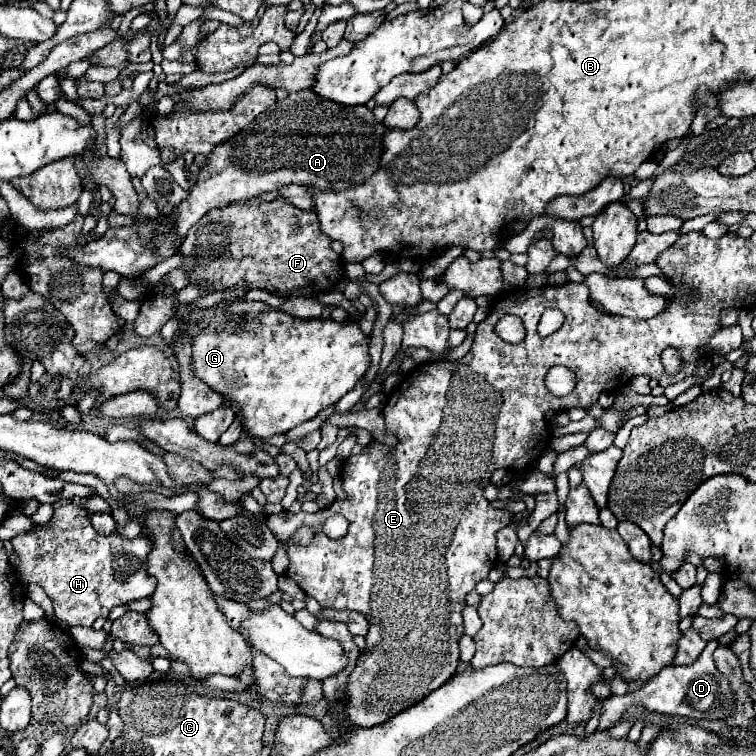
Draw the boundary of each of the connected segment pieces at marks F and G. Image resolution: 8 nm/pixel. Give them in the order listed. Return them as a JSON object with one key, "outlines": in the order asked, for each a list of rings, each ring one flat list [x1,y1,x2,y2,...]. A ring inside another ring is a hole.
{"outlines":[[[252,198,204,214,204,218,200,218,198,224,188,230,188,236,180,246,180,268,190,274,190,284,208,286,208,294,234,290,234,286,238,284,246,284,248,290,260,288,266,292,276,292,276,296,282,298,288,298,294,288,312,288,318,294,334,290,340,284,342,276,346,276,344,260,332,250,330,244,332,240,320,230,320,222,314,210,300,210,288,206,288,202,284,202,282,198,272,202]],[[238,302,226,308,206,308,194,312,190,312,190,308,184,304,178,308,178,312,192,324,190,336,194,338,192,360,196,374,200,374,200,378,230,404,236,402,240,414,244,416,244,432,252,438,268,440,274,434,284,434,294,426,314,418,320,410,336,404,346,392,350,392,366,374,370,364,370,338,360,332,354,320,346,324,320,318,302,320,284,312,276,312,264,302]]]}

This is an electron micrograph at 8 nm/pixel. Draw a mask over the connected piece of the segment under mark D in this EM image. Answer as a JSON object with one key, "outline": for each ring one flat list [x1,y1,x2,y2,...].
{"outline":[[708,642,708,646,704,648,704,654,700,654,700,658,694,664,668,666,668,670,662,670,660,674,656,674,656,678,646,682,636,692,626,692,622,696,610,696,604,702,598,730,606,730,606,728,614,726,620,720,620,716,624,714,624,710,634,704,640,704,652,712,676,714,676,716,686,716,686,718,694,718,694,720,726,720,736,710,736,696,730,688,728,678,724,674,720,674,720,670,716,668,716,664,712,660,712,652,716,650,716,646,718,646,718,642]]}

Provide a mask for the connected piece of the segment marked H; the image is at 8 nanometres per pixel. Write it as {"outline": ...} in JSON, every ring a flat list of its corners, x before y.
{"outline":[[72,502,58,506,48,524,36,526,36,530,14,536,12,546,20,556,20,566,18,566,20,578,24,582,40,584,54,604,56,618,66,622,68,626,76,626,76,624,92,626,92,622,96,618,100,618,100,616,106,618,114,606,126,604,130,600,148,598,152,594,152,590,156,588,156,578,146,574,146,556,152,548,150,540,146,536,138,536,134,540,126,540,120,534,102,536,92,528,90,514,86,510,74,506]]}

